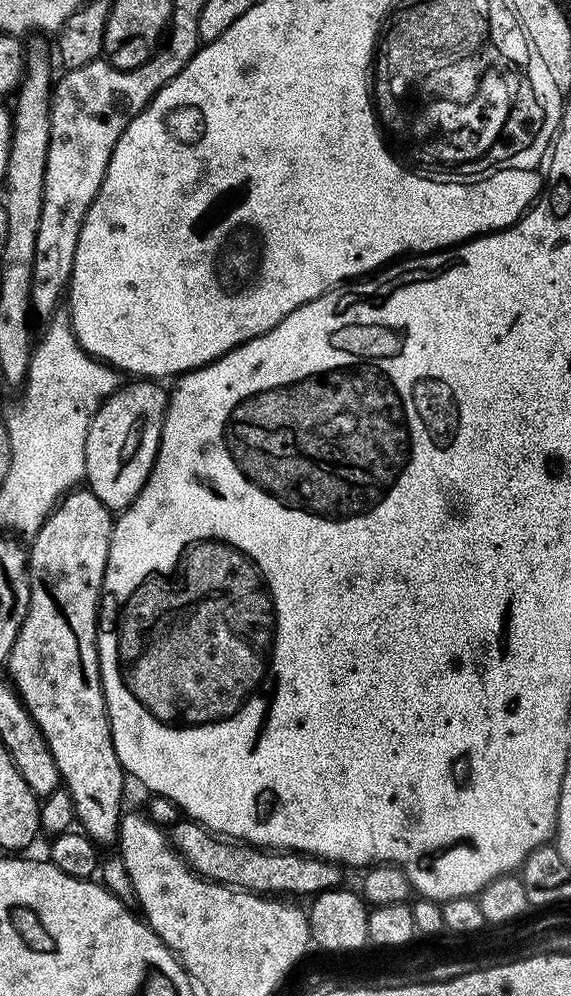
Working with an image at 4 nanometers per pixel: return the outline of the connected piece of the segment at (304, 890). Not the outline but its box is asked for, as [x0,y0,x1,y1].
[166,818,345,898]

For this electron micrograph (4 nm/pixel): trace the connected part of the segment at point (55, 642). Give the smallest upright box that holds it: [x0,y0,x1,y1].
[6,486,126,846]

